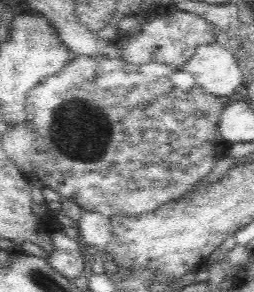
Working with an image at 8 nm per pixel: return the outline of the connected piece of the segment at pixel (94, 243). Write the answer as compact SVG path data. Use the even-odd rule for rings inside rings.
M82 210L81 219L76 222L76 226L79 230L78 239L87 251L94 249L103 252L112 238L111 219L97 212Z

